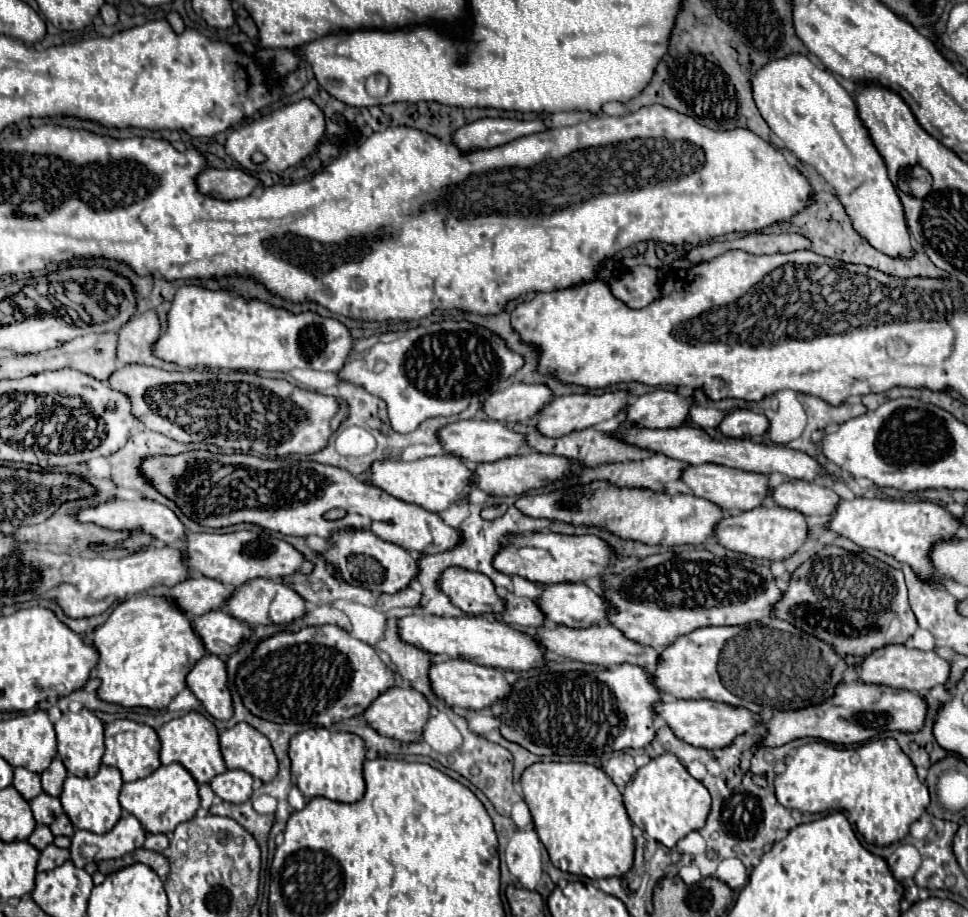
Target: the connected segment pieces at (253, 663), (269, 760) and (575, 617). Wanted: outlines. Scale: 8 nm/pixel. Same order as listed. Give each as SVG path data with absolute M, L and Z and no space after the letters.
M306 626L298 632L280 630L256 644L254 652L240 662L234 678L238 696L254 716L276 724L302 726L330 726L334 720L340 722L344 718L360 716L362 710L366 710L366 706L370 706L370 702L392 684L394 674L386 670L378 652L338 626Z
M236 724L220 734L220 748L230 770L246 770L262 782L270 782L278 774L278 762L264 734L250 724Z
M580 582L544 584L540 588L542 588L542 594L536 604L546 620L552 620L552 622L564 624L564 626L574 626L574 628L586 628L590 624L598 624L598 622L606 620L606 602L602 602L596 592L592 592L588 586L584 586Z

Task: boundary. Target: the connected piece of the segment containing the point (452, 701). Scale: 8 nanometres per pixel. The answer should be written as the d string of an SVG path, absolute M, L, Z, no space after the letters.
M448 660L440 664L432 664L428 678L436 698L444 700L448 706L458 706L466 710L482 710L490 706L492 702L496 702L498 698L506 696L510 690L510 684L504 680L504 676L498 670L478 666L466 660Z

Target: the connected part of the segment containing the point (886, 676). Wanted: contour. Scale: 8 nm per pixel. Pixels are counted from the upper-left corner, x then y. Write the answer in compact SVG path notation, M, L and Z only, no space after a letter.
M900 644L874 650L872 654L864 656L864 660L856 668L858 668L860 680L864 680L864 682L884 684L884 686L892 686L892 688L904 688L904 690L912 690L912 692L926 692L938 684L944 684L948 678L948 672L950 672L950 664L946 660L942 660L940 656L936 656L934 652L922 652L922 650L906 648Z

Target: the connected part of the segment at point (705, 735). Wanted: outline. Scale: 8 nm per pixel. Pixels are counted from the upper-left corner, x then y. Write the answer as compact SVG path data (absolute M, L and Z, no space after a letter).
M662 700L654 706L654 712L670 726L670 730L680 740L708 750L728 746L734 740L734 736L758 726L758 720L746 708L734 708L712 700Z

